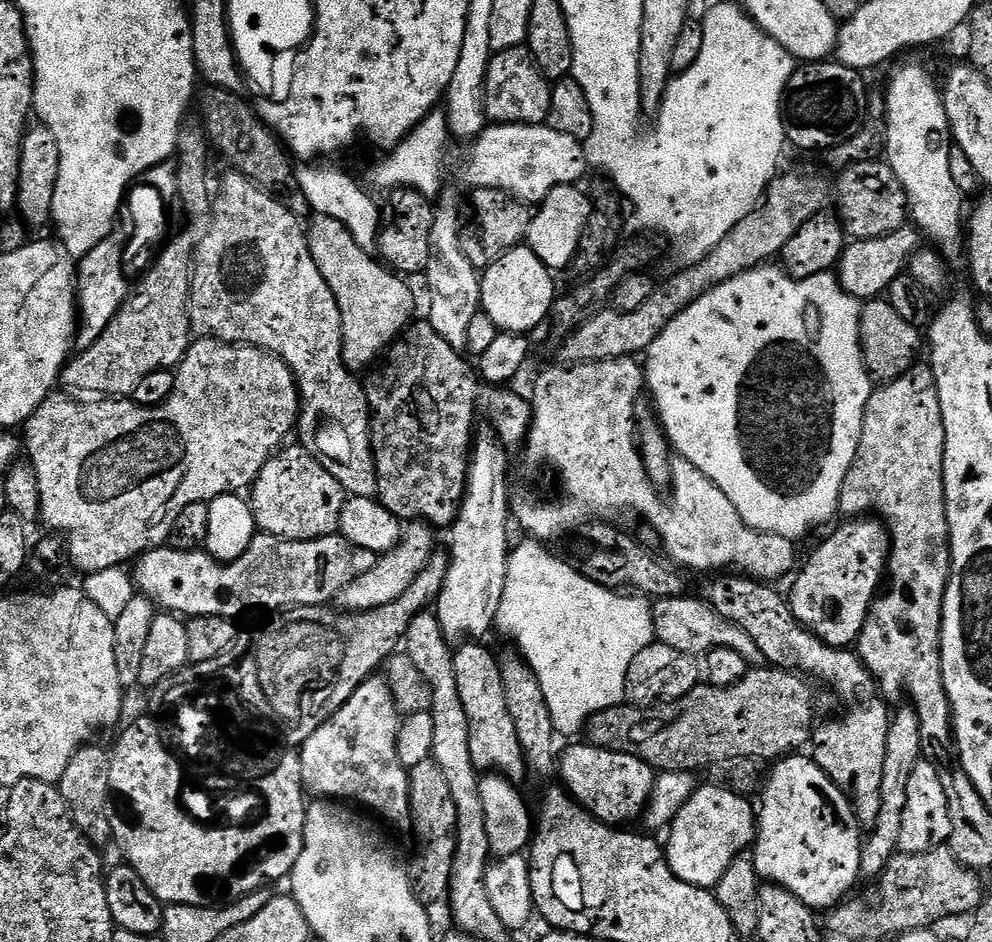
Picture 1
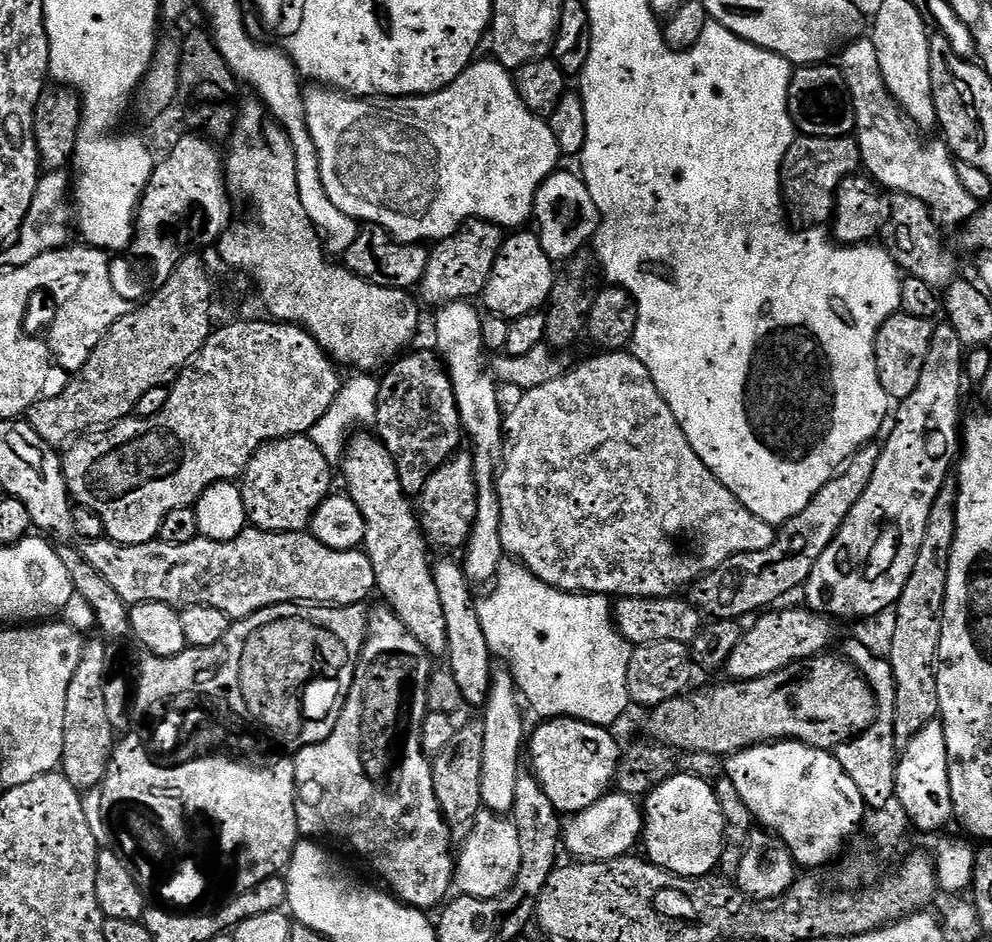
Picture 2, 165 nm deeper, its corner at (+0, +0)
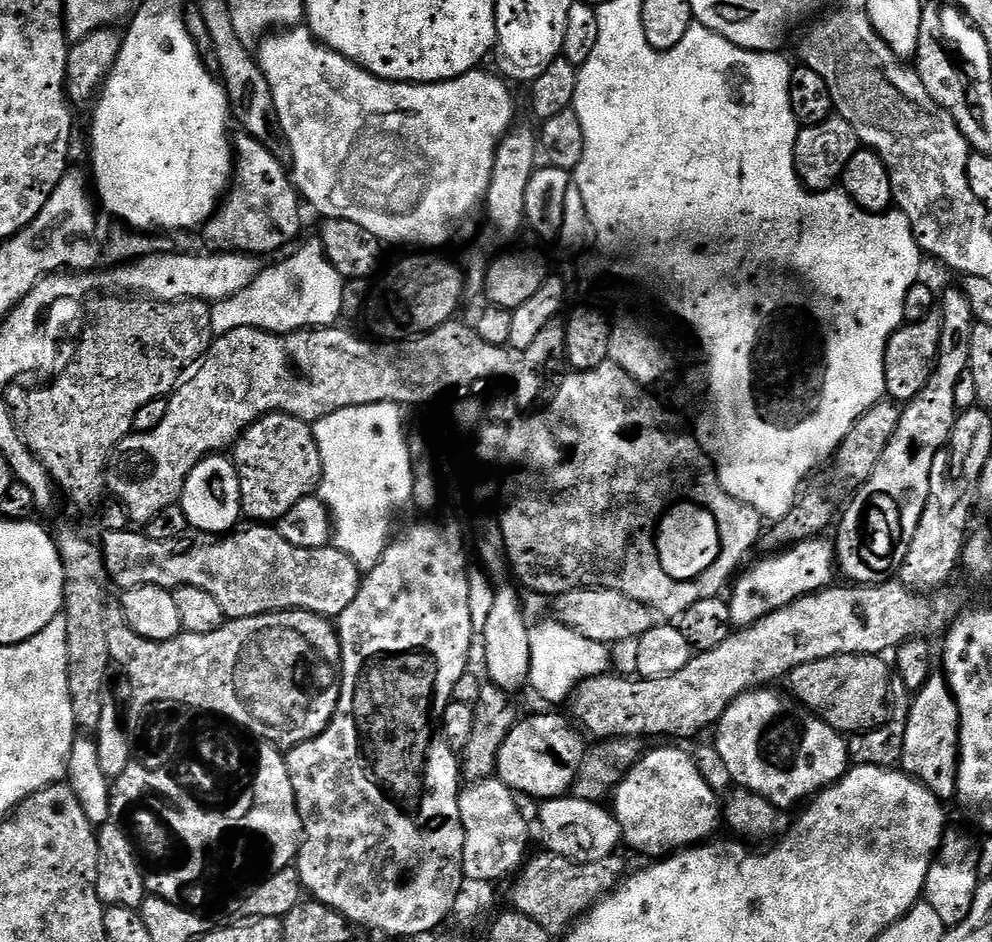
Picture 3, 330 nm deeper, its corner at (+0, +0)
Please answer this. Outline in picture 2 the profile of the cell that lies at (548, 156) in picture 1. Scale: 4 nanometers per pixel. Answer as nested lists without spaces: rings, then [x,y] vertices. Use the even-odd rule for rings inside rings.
[[[477,59],[469,64],[450,86],[446,86],[437,92],[431,92],[425,96],[386,96],[383,98],[365,98],[362,96],[349,96],[347,92],[338,92],[334,88],[327,86],[312,86],[303,93],[304,110],[306,116],[306,126],[310,130],[310,138],[314,138],[314,146],[318,156],[318,166],[320,167],[320,177],[322,186],[344,214],[352,217],[357,222],[363,222],[368,226],[385,228],[388,235],[393,240],[402,244],[424,244],[447,240],[449,236],[455,234],[459,228],[463,228],[469,220],[488,220],[491,224],[499,224],[504,230],[520,230],[524,224],[533,219],[536,210],[536,195],[546,182],[546,178],[557,171],[558,162],[561,163],[560,147],[558,142],[554,142],[554,130],[550,130],[547,119],[537,116],[522,102],[522,98],[516,89],[515,79],[510,78],[509,69],[497,64],[495,59]]]

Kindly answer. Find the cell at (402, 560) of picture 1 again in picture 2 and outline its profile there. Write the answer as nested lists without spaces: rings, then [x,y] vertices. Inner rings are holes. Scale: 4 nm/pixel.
[[[468,450],[457,451],[426,482],[418,497],[418,519],[424,530],[424,539],[433,549],[445,548],[452,554],[455,548],[463,549],[472,535],[474,518],[478,512],[478,490],[474,478],[472,454]]]

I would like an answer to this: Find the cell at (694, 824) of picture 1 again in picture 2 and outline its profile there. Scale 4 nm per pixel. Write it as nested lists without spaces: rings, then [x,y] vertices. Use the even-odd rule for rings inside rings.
[[[675,776],[652,789],[643,801],[642,807],[644,810],[642,848],[648,851],[646,856],[651,863],[663,868],[665,872],[689,878],[706,876],[717,871],[724,848],[724,822],[716,789],[709,781],[697,776]]]

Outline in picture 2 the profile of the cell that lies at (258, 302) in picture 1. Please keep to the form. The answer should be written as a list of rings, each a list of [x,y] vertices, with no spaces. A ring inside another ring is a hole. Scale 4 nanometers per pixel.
[[[357,431],[347,441],[343,466],[344,484],[348,487],[345,488],[346,494],[354,506],[362,510],[362,518],[366,522],[362,550],[370,558],[370,566],[374,566],[376,592],[384,595],[383,603],[392,609],[402,626],[406,626],[406,630],[422,642],[429,656],[443,657],[448,650],[446,614],[442,611],[438,586],[434,586],[433,561],[428,560],[430,545],[424,539],[424,530],[420,527],[413,501],[402,490],[390,450],[386,450],[380,437],[371,431]]]

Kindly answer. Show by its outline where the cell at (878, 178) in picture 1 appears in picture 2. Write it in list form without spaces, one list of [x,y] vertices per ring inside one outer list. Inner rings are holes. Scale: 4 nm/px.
[[[898,192],[891,197],[879,239],[901,273],[919,278],[931,288],[946,290],[957,279],[958,272],[955,260],[944,250],[944,240],[940,237],[940,232],[941,227],[933,220],[932,212],[921,200]]]

